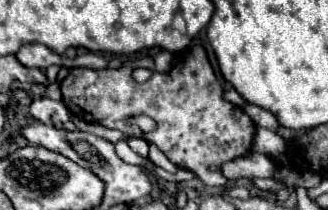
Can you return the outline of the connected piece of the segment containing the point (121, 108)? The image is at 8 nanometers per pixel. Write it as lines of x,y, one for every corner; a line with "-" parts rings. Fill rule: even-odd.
192,46
176,54
176,62
168,74
154,70
152,58
138,58
126,62
120,70
90,70
72,68
62,80
62,96
70,112
86,122
98,122
132,136
142,136
138,126
128,124
128,118
146,114
156,122
156,130
148,132
148,142
156,144
170,162
178,168
188,168
208,186
224,186
226,178
220,172
208,172
212,164
224,164
250,152
256,126
242,112
242,108
222,98
222,84
212,70
212,64
202,46
-
134,68
154,70
150,80
138,84
132,78

